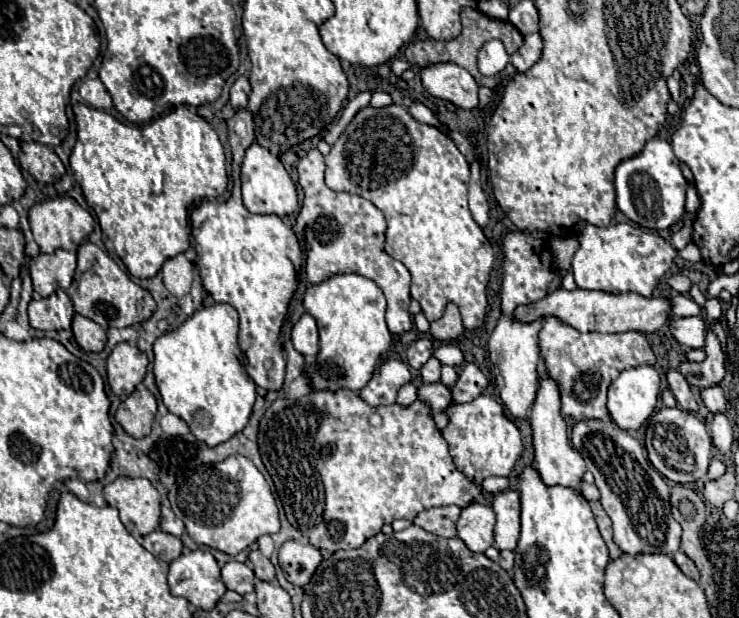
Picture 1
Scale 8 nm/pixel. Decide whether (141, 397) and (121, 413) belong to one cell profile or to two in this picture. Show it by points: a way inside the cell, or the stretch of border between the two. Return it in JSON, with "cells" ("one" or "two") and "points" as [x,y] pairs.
{"cells":"one","points":[[129,417]]}

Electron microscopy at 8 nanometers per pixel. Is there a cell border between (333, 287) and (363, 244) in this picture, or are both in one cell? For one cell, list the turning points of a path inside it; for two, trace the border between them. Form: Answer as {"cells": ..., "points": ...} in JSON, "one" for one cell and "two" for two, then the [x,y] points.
{"cells":"two","points":[[306,284],[323,282],[336,274],[361,274],[366,278],[371,278],[380,286],[384,291],[387,306]]}

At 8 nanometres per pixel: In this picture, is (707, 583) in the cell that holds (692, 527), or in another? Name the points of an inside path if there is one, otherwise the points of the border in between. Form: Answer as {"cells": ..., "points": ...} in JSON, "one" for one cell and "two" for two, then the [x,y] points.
{"cells":"one","points":[[697,555]]}

